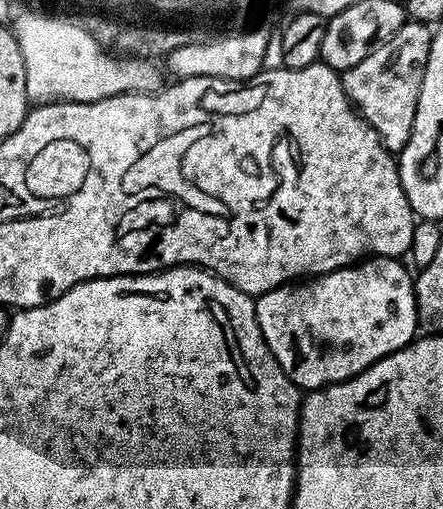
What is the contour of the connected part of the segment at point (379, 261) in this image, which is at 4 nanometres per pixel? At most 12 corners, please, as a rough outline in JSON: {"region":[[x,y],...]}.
{"region":[[369,256],[256,299],[298,388],[414,341],[415,278]]}

